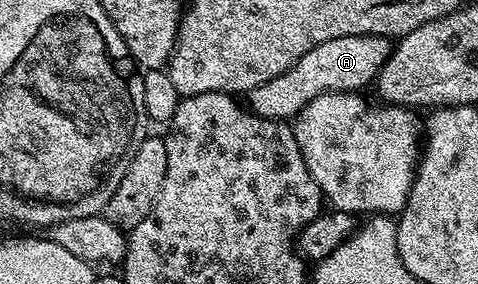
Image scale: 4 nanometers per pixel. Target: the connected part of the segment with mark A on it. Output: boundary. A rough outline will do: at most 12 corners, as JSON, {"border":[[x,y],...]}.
{"border":[[329,38],[249,94],[250,111],[290,121],[326,92],[374,85],[393,44]]}

